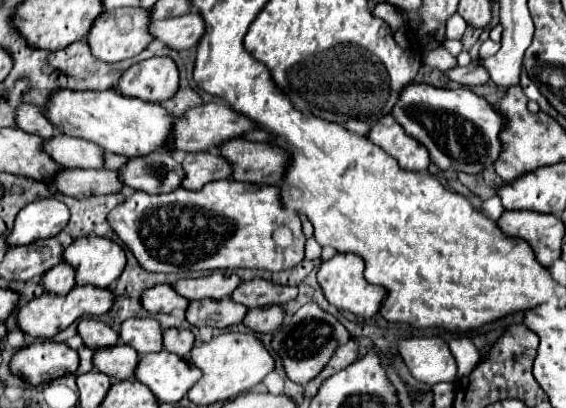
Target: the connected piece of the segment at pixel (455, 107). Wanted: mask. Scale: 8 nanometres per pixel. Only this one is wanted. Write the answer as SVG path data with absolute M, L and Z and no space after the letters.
M411 82L403 88L397 104L391 110L391 116L411 138L419 140L429 150L431 160L441 170L451 168L457 172L477 174L485 168L491 168L501 152L499 130L503 128L505 118L497 114L485 98L467 88L447 90Z

